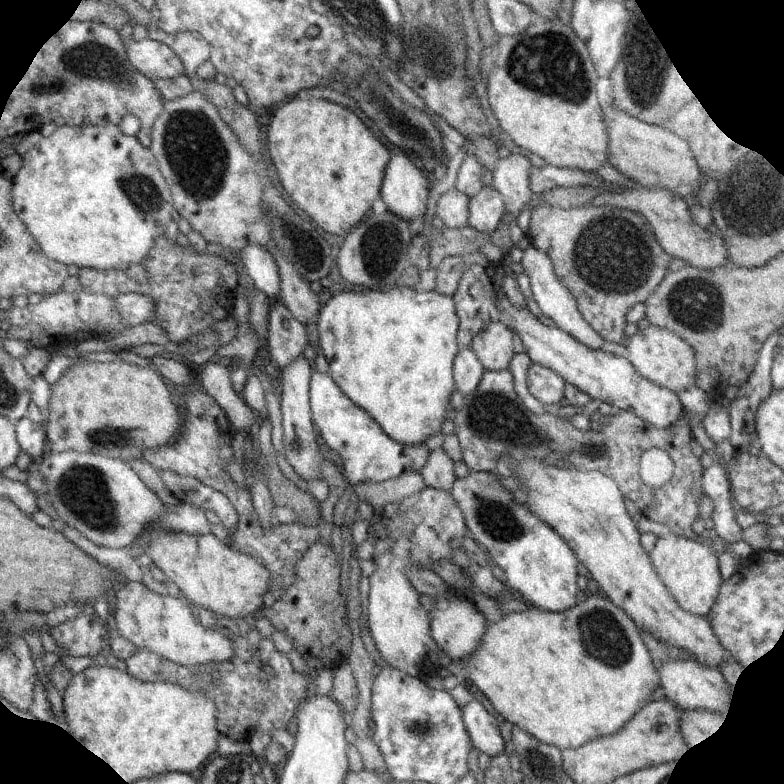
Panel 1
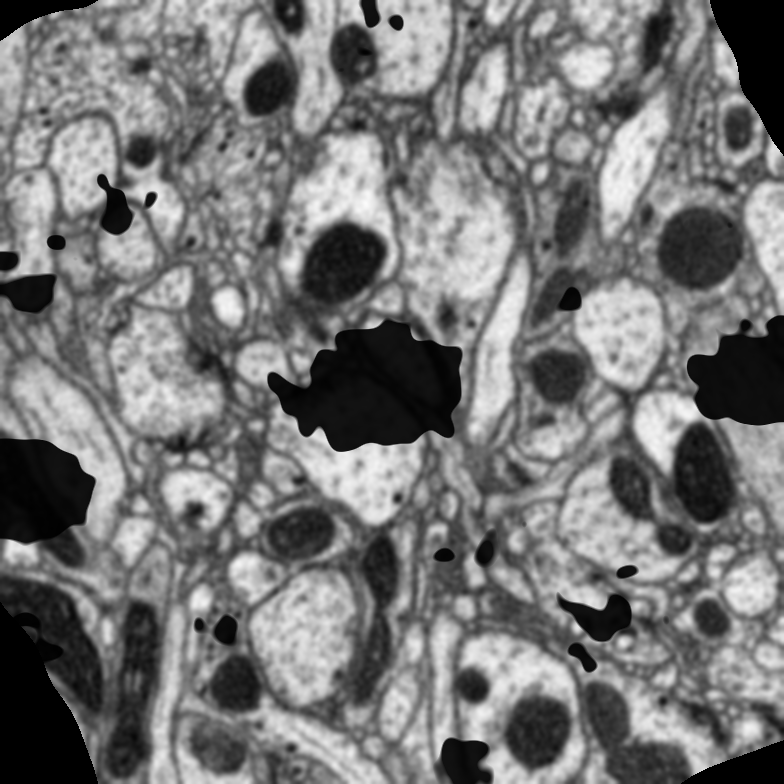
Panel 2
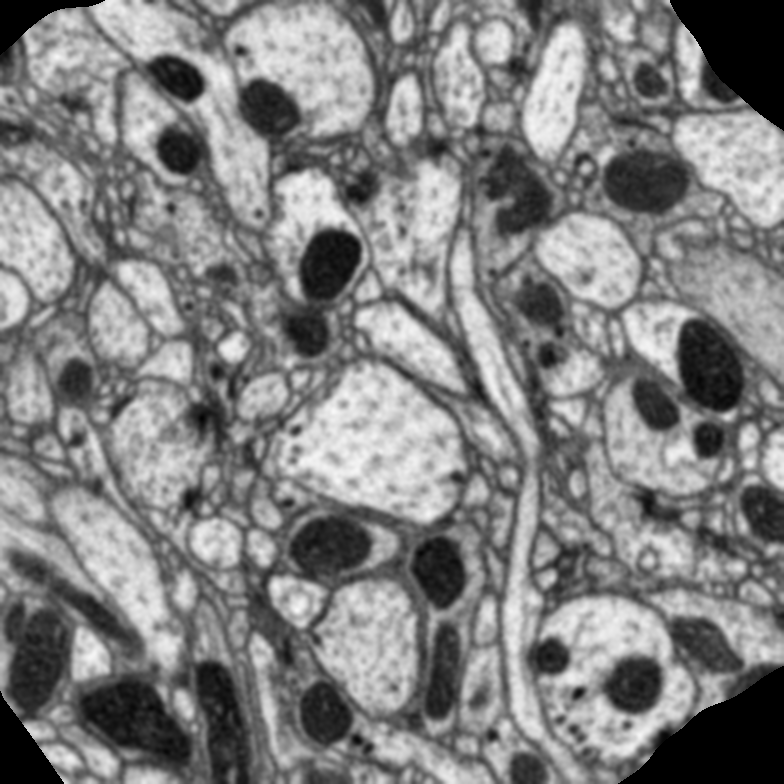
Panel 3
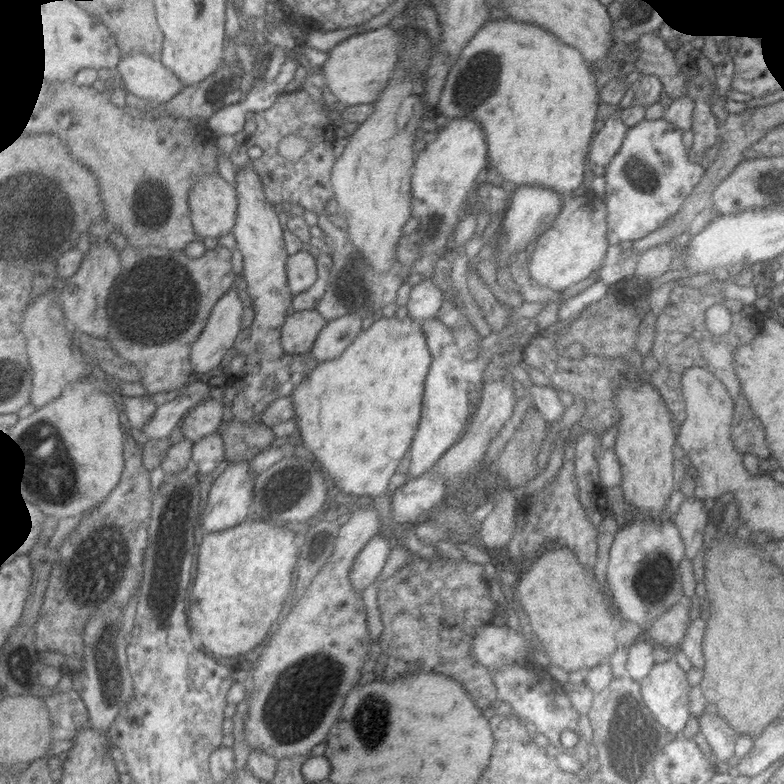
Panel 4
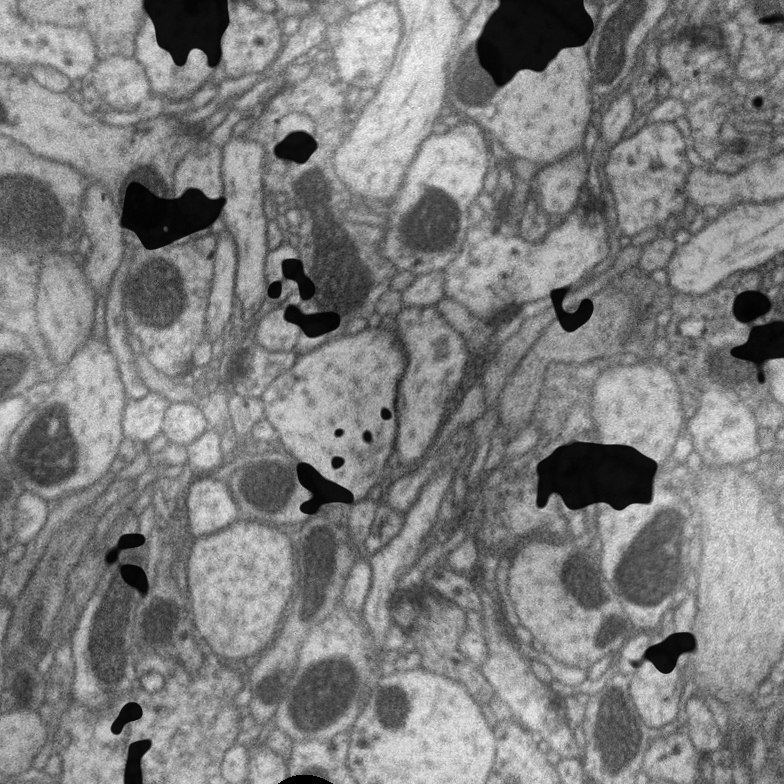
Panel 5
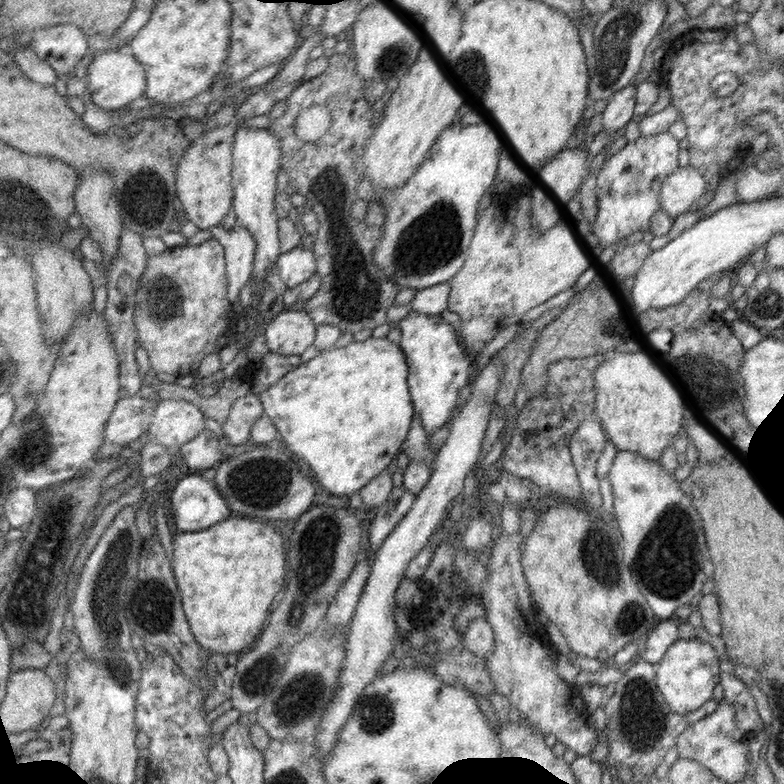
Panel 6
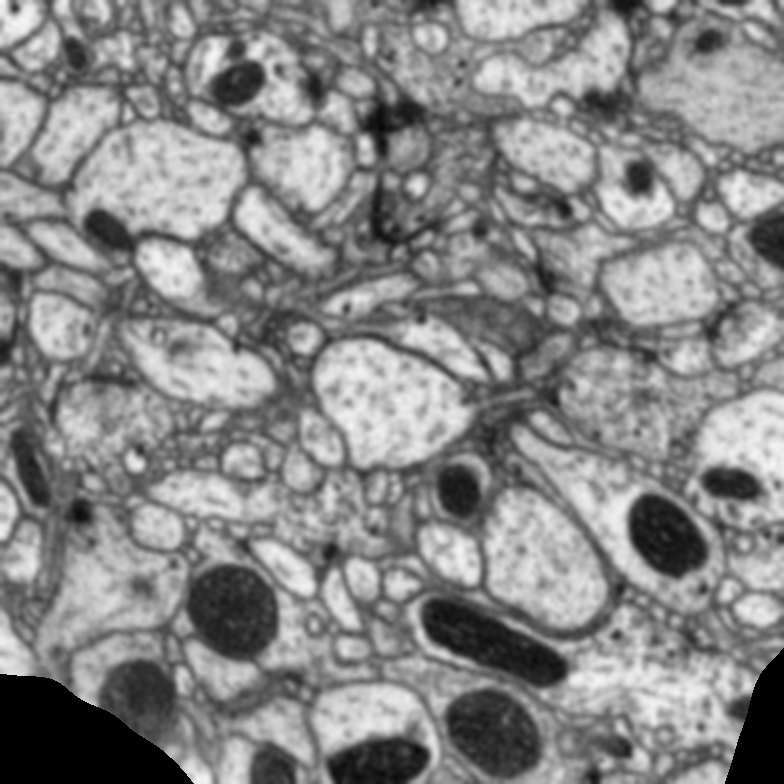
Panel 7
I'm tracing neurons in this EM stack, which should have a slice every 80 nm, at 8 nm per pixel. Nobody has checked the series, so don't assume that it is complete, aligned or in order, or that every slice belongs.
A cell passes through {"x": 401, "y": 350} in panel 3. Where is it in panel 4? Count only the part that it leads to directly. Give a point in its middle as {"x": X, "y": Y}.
{"x": 445, "y": 403}

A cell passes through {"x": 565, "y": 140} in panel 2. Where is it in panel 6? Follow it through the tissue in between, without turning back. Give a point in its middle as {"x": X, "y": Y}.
{"x": 625, "y": 261}

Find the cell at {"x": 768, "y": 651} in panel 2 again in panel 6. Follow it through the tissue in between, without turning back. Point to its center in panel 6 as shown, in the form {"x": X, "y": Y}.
{"x": 690, "y": 780}

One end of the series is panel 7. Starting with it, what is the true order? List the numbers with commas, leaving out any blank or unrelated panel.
7, 4, 1, 5, 6, 3, 2

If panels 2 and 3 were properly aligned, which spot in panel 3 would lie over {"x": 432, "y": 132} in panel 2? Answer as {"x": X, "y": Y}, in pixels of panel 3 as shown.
{"x": 367, "y": 147}

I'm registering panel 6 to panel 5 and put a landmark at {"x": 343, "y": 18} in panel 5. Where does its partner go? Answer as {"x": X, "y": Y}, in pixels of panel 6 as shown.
{"x": 369, "y": 4}

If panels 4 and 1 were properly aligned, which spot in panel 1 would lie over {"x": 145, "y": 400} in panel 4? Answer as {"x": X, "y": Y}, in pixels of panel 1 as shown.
{"x": 538, "y": 188}

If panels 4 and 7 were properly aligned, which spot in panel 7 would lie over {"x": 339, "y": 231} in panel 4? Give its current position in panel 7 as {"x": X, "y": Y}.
{"x": 210, "y": 409}

